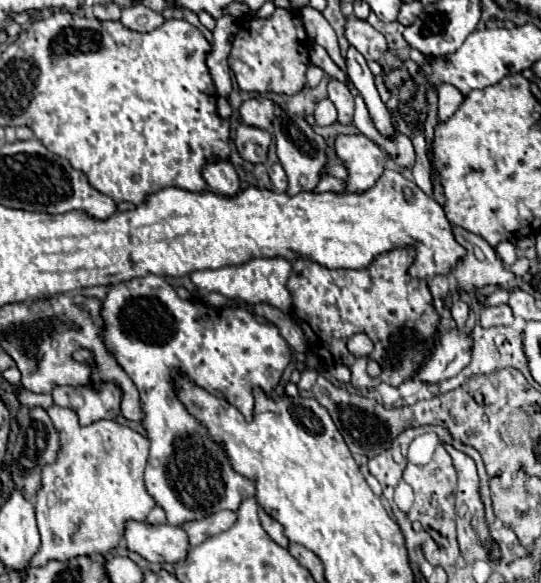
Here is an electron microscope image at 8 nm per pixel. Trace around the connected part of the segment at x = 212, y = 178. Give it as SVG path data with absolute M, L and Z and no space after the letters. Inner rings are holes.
M228 160L218 162L218 164L206 164L206 168L202 170L202 176L204 176L204 180L208 182L208 186L212 188L214 194L232 198L240 192L238 174Z

